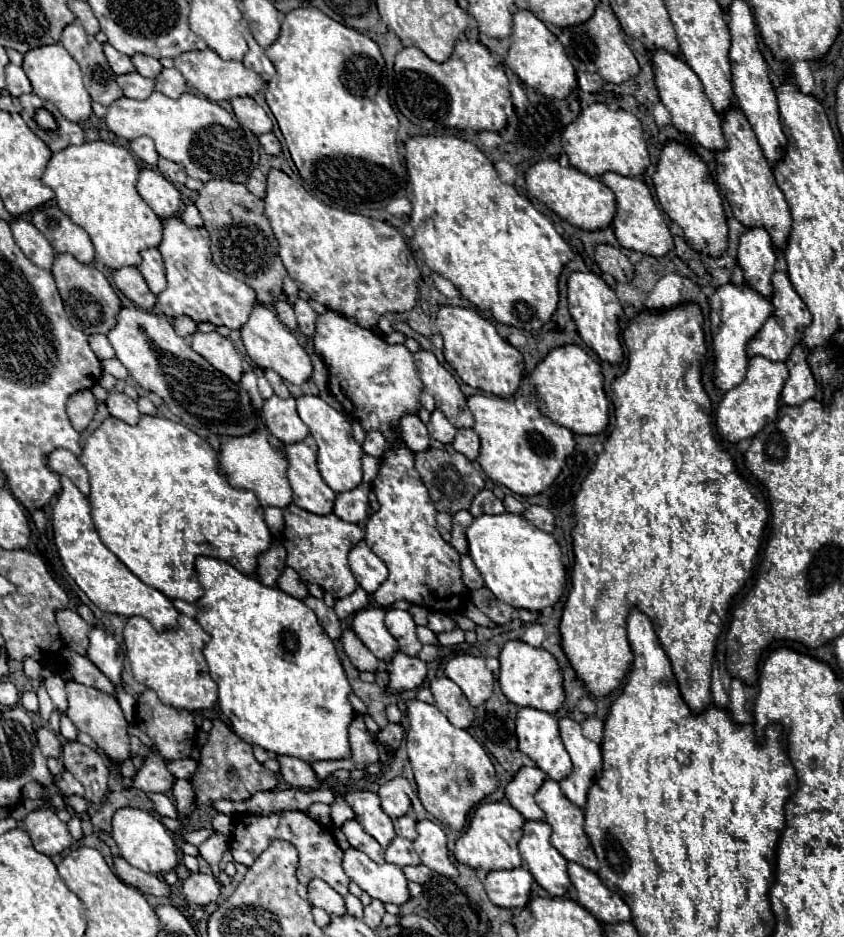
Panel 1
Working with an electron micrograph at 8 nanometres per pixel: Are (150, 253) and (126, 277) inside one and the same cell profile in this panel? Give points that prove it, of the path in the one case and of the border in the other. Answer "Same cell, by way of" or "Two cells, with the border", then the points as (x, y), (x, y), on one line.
Two cells, with the border (137, 267), (143, 278), (145, 278), (149, 290), (157, 295)

